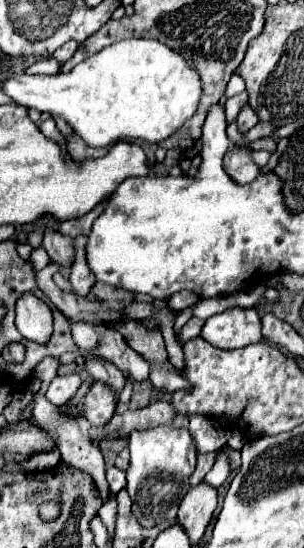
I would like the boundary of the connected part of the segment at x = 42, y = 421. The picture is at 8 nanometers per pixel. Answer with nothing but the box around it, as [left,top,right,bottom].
[33,392,109,502]

